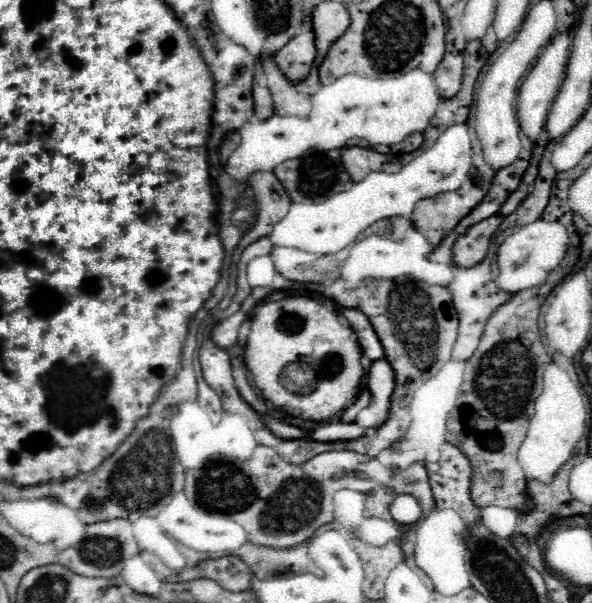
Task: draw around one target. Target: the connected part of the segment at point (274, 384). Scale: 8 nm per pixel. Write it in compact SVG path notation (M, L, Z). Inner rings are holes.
M287 295L281 302L261 302L251 318L251 332L245 344L245 366L255 388L275 408L303 420L327 422L347 408L347 400L355 400L359 380L365 374L361 364L361 346L351 328L343 326L334 304L324 304L305 295ZM307 362L313 366L317 388L311 394L295 394L285 388L279 378L287 364Z

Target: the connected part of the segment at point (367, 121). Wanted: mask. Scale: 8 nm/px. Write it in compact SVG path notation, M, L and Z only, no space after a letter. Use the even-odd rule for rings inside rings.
M411 70L405 76L391 80L375 80L347 74L327 86L321 86L321 90L315 94L313 112L309 118L281 116L275 112L275 107L273 116L267 120L251 118L251 122L247 122L239 130L241 146L231 154L225 168L235 180L247 182L247 196L253 198L253 190L249 186L251 172L273 170L277 164L297 158L309 148L343 148L349 138L365 139L371 146L393 145L405 140L413 132L425 130L435 116L437 104L439 94L435 90L431 74L423 70Z

